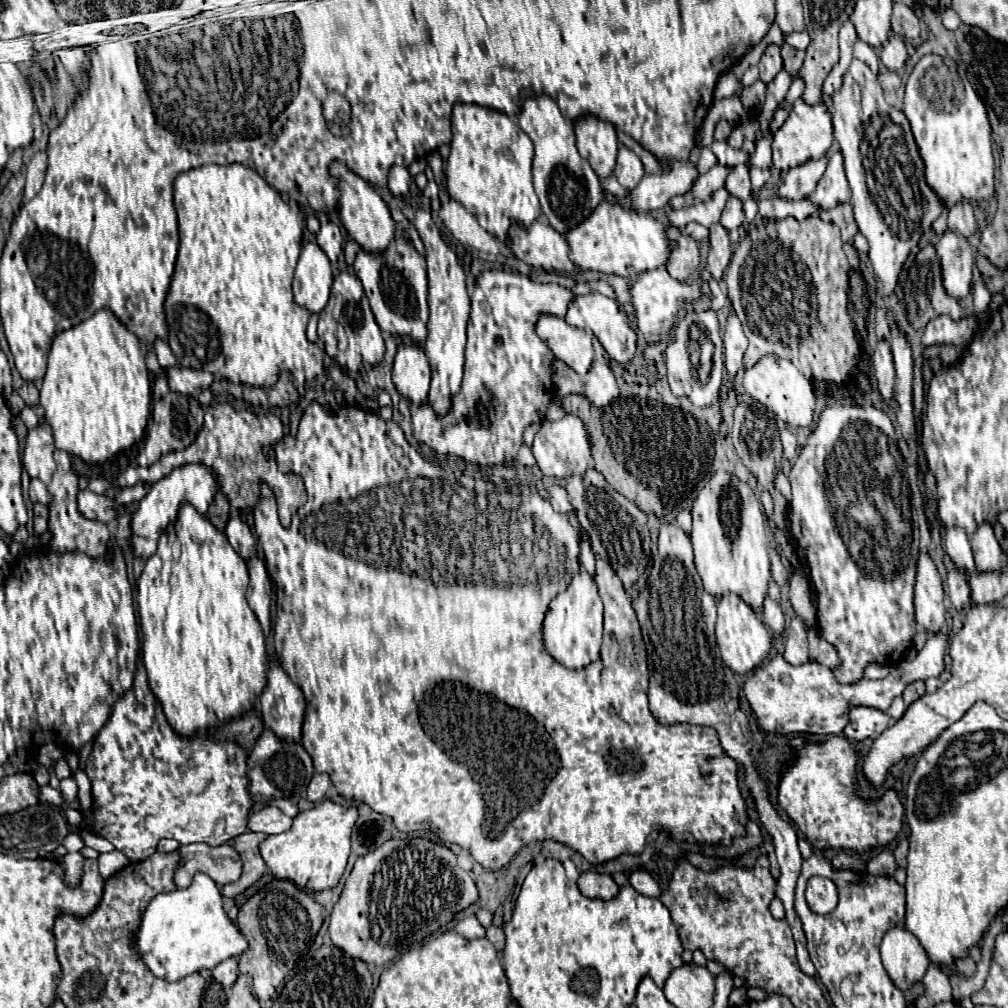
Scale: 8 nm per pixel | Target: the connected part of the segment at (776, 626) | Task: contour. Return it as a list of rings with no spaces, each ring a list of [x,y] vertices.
[[[768,595],[764,599],[764,607],[762,607],[762,619],[764,623],[776,631],[776,633],[784,633],[784,615],[782,615],[782,609],[776,601],[772,601]]]

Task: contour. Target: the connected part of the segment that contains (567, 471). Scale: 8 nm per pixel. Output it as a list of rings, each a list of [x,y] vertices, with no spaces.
[[[566,415],[564,419],[552,421],[552,423],[544,421],[542,429],[534,437],[532,451],[534,451],[534,457],[536,457],[540,471],[546,477],[552,477],[556,481],[562,481],[572,475],[584,475],[586,469],[590,467],[590,461],[592,461],[586,429],[584,429],[580,417],[576,417],[576,415]]]

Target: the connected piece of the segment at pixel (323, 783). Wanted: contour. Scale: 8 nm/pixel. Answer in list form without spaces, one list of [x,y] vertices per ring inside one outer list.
[[[314,773],[312,781],[308,785],[308,791],[306,791],[308,793],[308,801],[312,801],[312,803],[322,801],[328,787],[330,787],[330,777],[326,773]]]

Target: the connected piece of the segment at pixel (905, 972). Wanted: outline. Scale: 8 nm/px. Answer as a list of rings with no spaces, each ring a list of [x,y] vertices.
[[[892,927],[884,935],[880,953],[890,981],[902,993],[918,983],[930,965],[920,941],[904,927]]]

